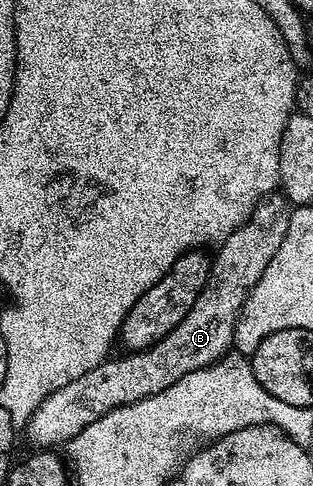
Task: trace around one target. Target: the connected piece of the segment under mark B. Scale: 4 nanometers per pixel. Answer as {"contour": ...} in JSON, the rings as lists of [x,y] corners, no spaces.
{"contour":[[[282,193],[268,194],[260,200],[257,208],[253,208],[247,222],[241,224],[241,228],[232,232],[224,242],[218,243],[214,251],[216,254],[211,258],[211,271],[205,280],[205,288],[201,288],[201,296],[197,296],[197,304],[189,308],[189,316],[185,316],[185,320],[181,320],[181,324],[177,324],[177,328],[173,328],[169,336],[153,344],[149,350],[129,352],[123,356],[125,358],[108,357],[100,366],[93,368],[93,372],[85,372],[81,380],[73,380],[73,384],[65,384],[65,388],[59,388],[57,392],[45,396],[45,400],[41,400],[38,408],[31,413],[31,419],[27,421],[25,427],[27,438],[35,448],[62,447],[73,436],[77,436],[77,432],[89,428],[93,420],[117,408],[133,404],[137,400],[145,400],[157,392],[165,392],[165,388],[169,388],[169,384],[177,384],[181,376],[189,376],[189,372],[204,370],[206,366],[212,366],[224,357],[232,349],[234,328],[246,298],[249,297],[252,288],[265,272],[273,256],[276,255],[278,248],[281,247],[285,232],[288,231],[292,209],[293,206]]]}

